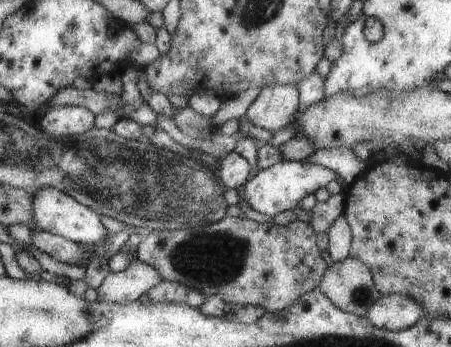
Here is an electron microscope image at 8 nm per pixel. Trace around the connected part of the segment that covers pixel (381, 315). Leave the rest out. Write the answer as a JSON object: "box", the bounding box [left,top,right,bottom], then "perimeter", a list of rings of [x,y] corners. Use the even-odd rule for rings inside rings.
{"box":[364,294,423,331],"perimeter":[[[389,294],[383,295],[364,318],[377,328],[398,331],[413,326],[423,316],[421,306],[407,294]]]}

